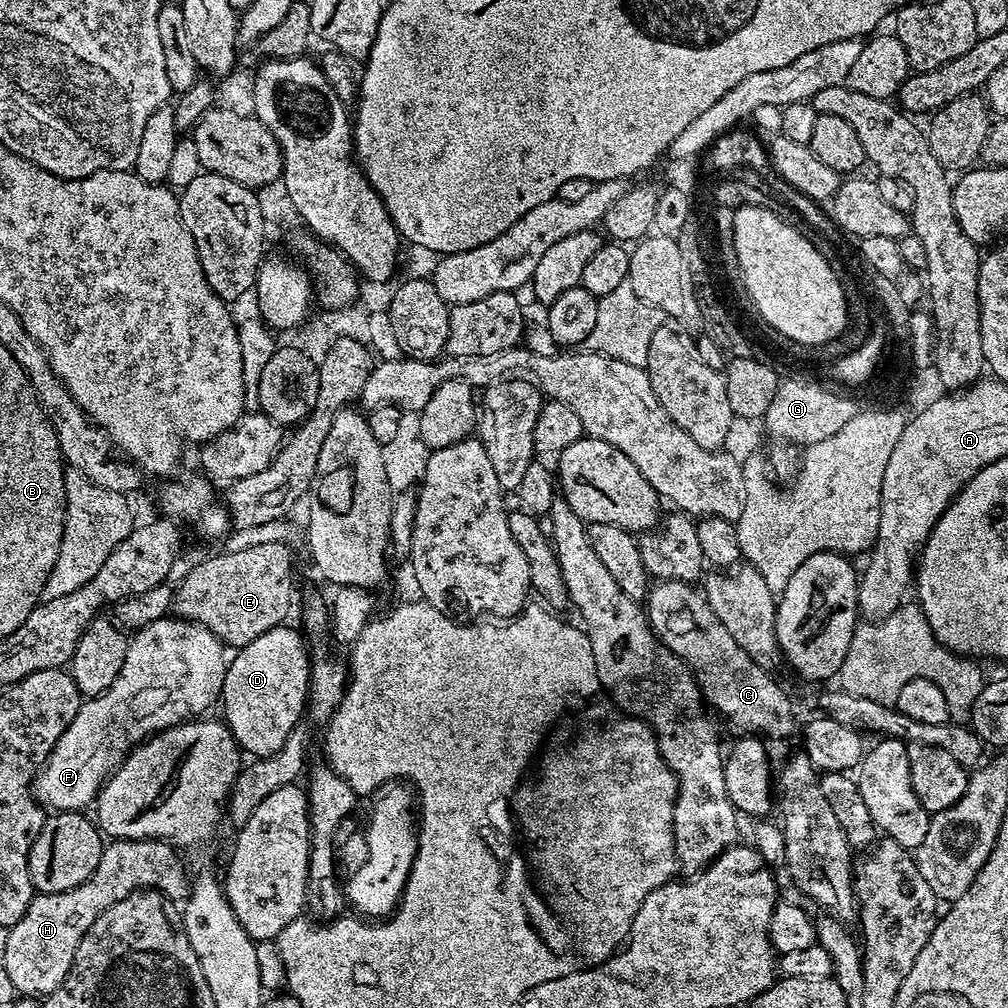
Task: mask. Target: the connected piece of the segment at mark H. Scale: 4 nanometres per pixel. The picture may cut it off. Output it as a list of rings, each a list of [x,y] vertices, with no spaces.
[[[113,839],[105,847],[94,874],[86,882],[65,892],[45,892],[33,895],[28,903],[26,914],[17,924],[8,929],[6,938],[6,974],[10,974],[10,982],[14,982],[17,993],[31,998],[49,996],[66,978],[72,965],[74,950],[86,934],[86,930],[105,910],[114,906],[114,902],[126,898],[131,892],[155,890],[169,901],[183,901],[190,891],[190,876],[184,873],[184,864],[180,861],[179,855],[181,856],[181,853],[173,845],[163,840]]]

